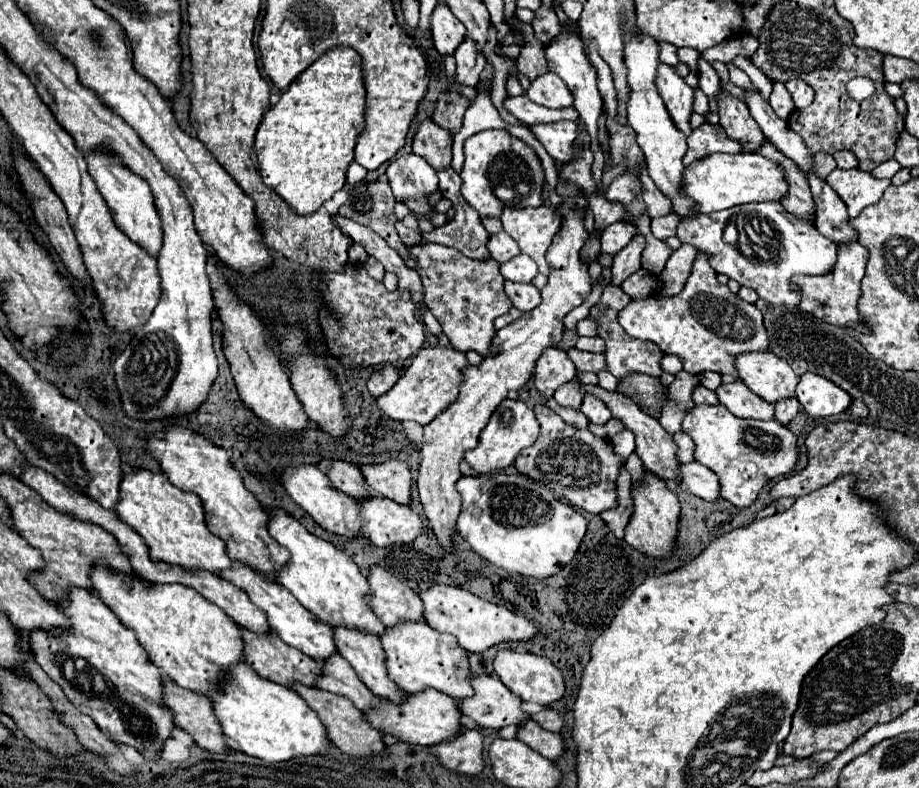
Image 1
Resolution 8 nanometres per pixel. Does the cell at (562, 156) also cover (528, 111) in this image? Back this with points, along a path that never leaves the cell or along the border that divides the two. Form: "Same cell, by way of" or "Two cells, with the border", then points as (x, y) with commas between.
Two cells, with the border (528, 126), (539, 123), (555, 122), (560, 120), (569, 120), (577, 122)

